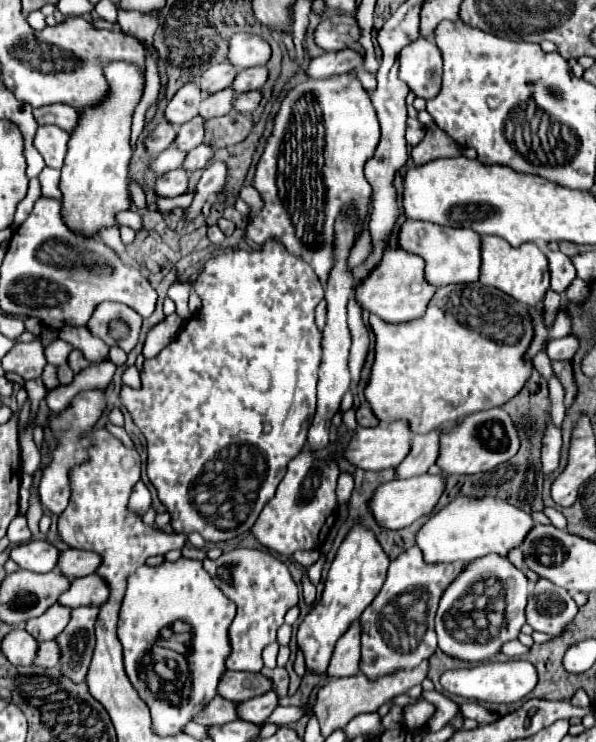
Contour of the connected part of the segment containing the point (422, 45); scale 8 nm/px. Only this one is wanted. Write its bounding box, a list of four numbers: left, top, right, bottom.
[400,36,442,100]

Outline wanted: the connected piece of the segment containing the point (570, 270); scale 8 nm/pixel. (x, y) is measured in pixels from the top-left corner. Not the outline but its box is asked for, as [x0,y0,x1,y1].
[546,250,576,294]

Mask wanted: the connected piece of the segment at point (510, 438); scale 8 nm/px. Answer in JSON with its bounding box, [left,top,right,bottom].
[438,408,520,474]

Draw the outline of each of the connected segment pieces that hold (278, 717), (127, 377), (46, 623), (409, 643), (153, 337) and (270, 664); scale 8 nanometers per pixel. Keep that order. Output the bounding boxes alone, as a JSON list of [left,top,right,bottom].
[[260,706,306,726],[122,366,142,390],[24,604,70,642],[360,546,464,680],[142,314,182,360],[262,642,279,668]]

